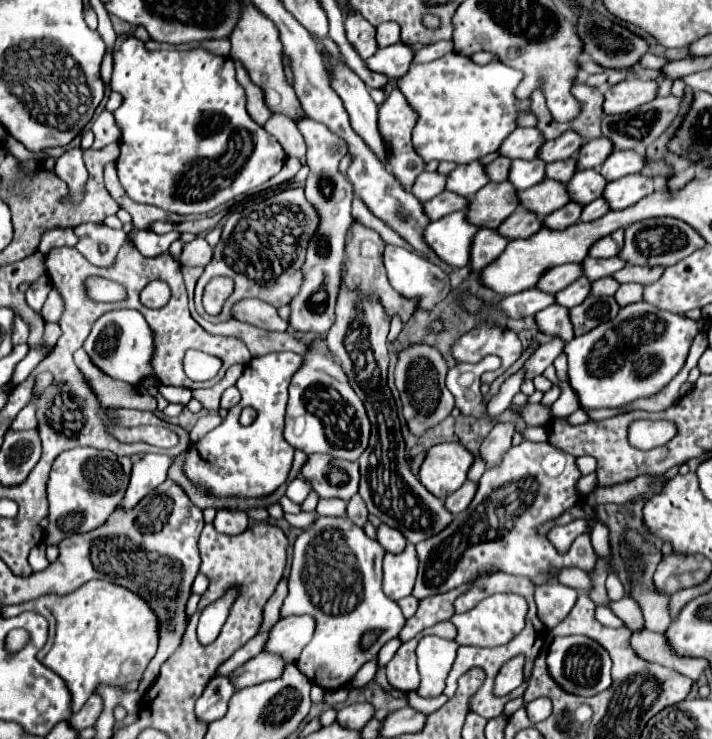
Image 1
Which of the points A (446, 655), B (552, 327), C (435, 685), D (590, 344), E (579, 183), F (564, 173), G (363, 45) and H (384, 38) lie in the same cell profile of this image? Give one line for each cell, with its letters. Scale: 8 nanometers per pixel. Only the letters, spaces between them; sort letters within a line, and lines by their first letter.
A C
B
D
E
F
G
H

